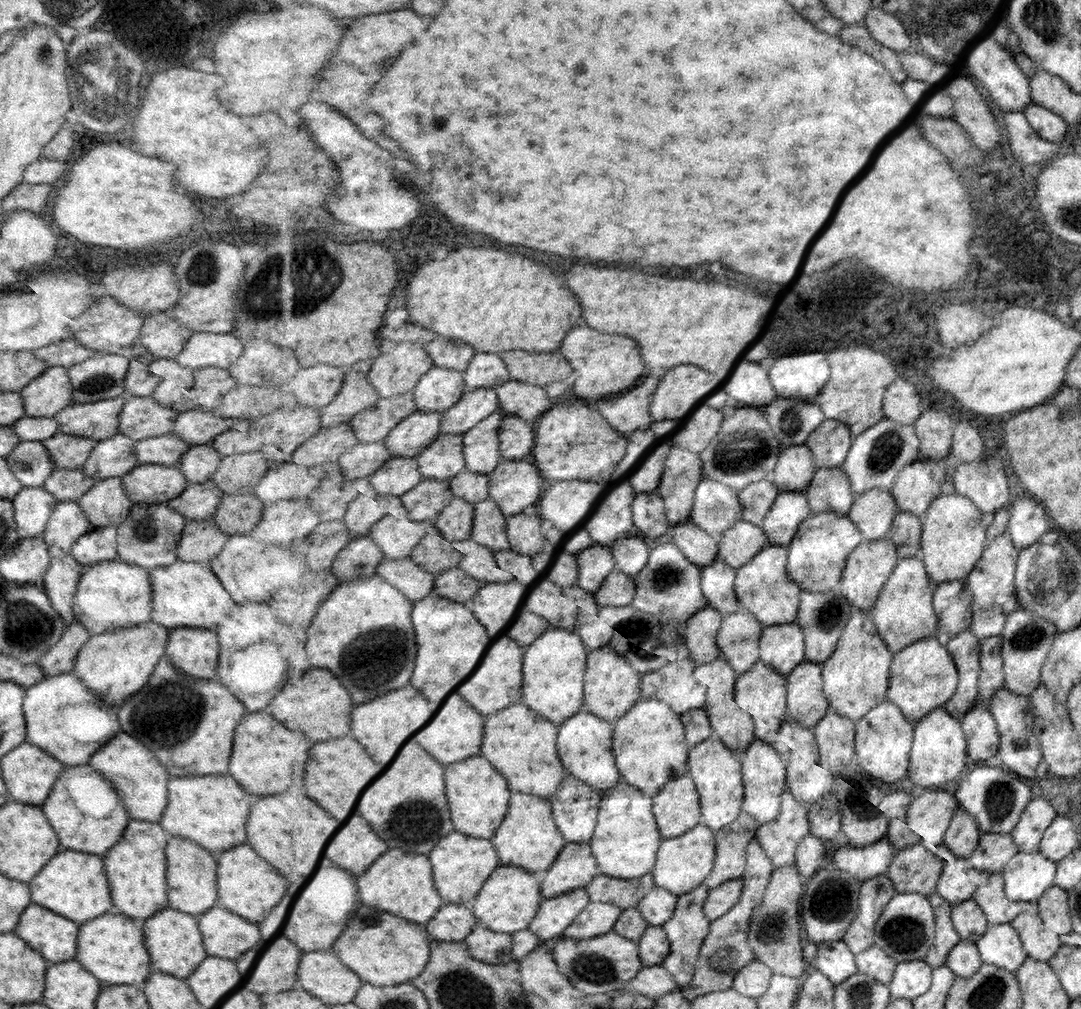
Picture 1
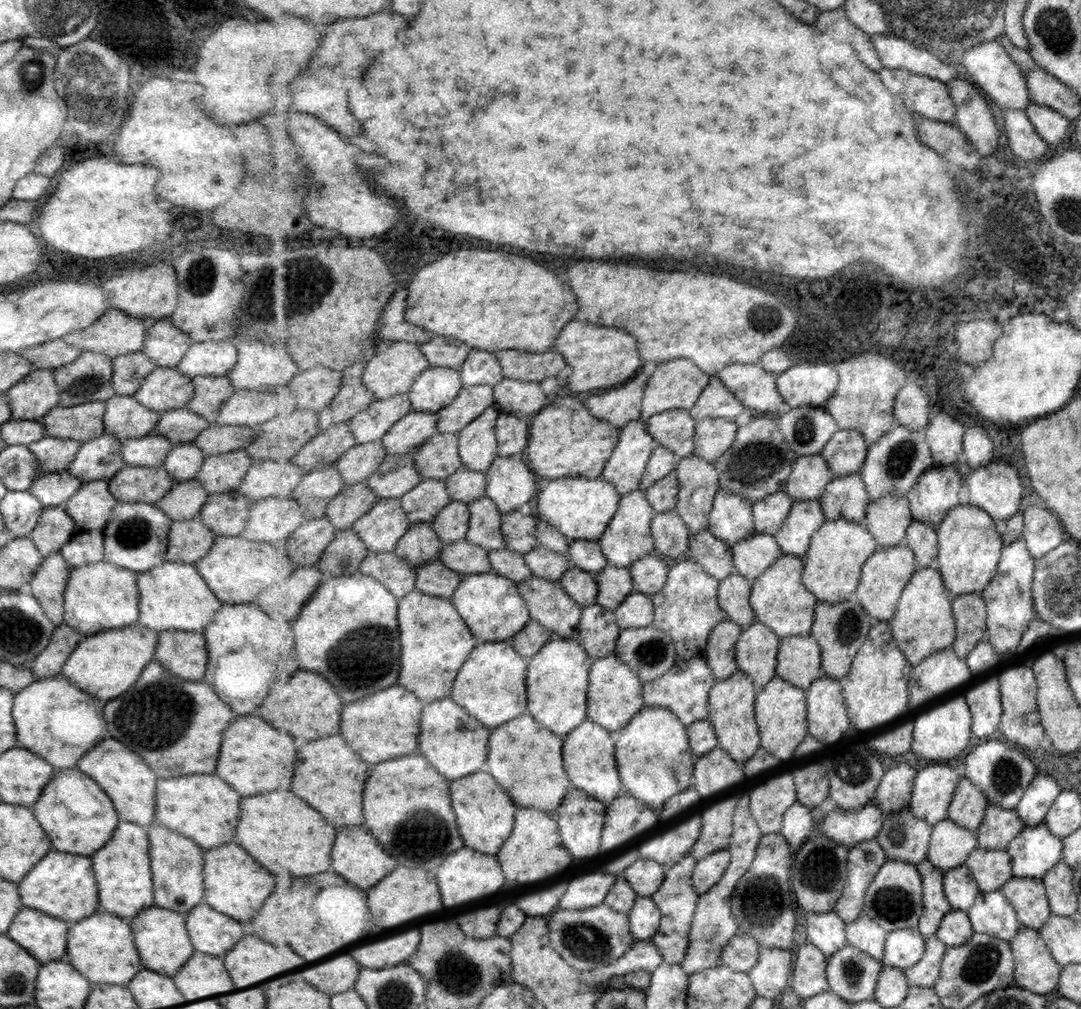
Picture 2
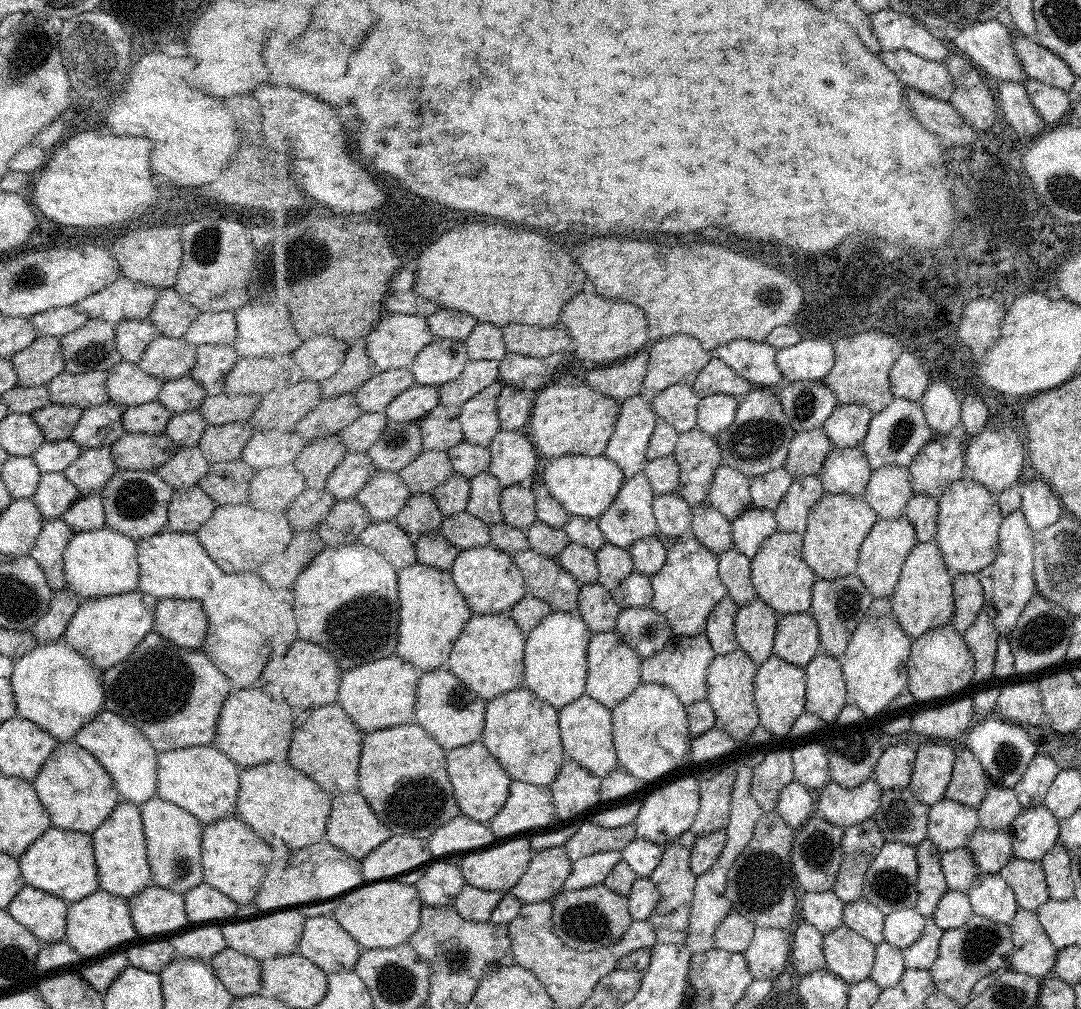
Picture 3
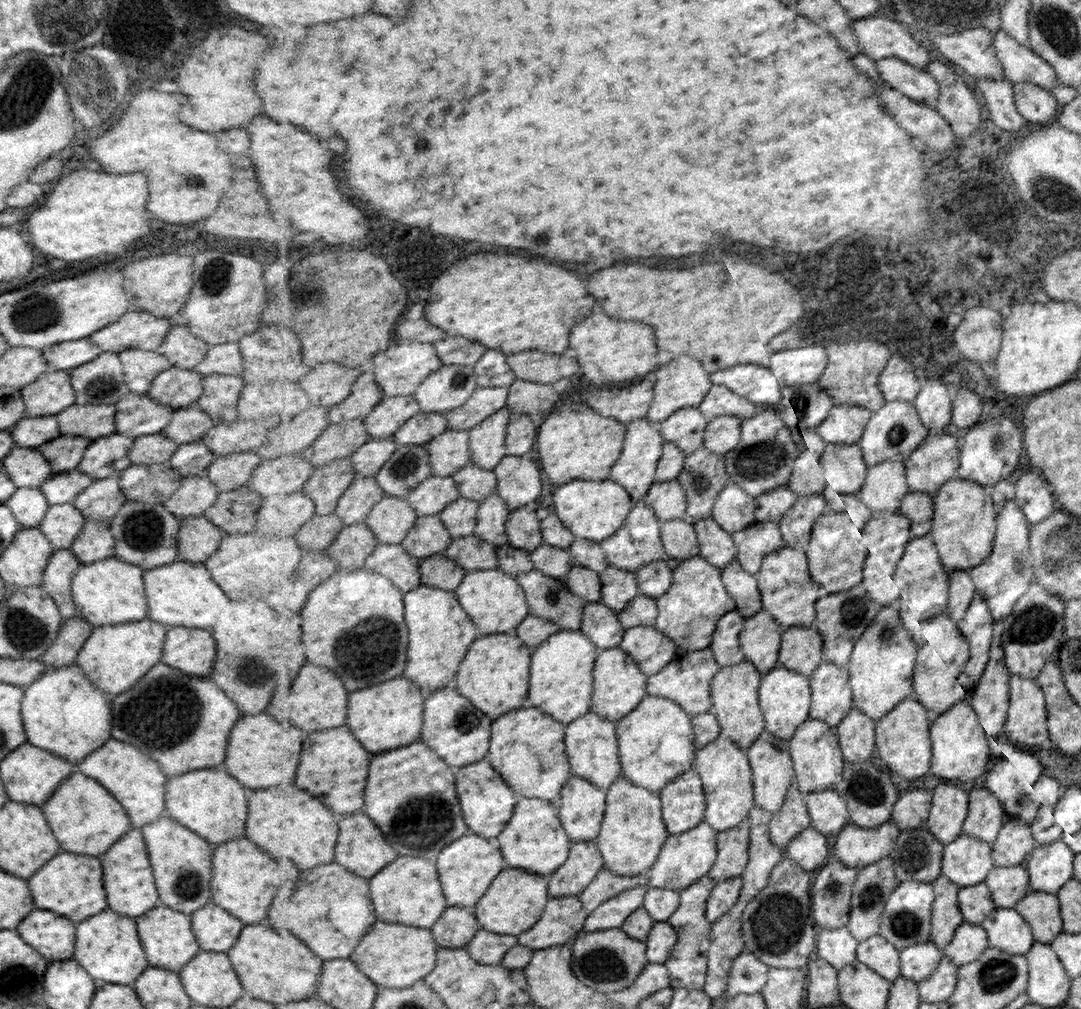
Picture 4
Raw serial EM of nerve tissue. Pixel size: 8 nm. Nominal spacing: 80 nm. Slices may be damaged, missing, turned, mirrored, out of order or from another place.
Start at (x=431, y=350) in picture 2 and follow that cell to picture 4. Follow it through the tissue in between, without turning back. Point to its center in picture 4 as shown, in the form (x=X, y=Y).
(x=456, y=350)

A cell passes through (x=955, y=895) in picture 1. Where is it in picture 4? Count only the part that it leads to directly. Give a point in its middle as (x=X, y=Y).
(x=967, y=863)

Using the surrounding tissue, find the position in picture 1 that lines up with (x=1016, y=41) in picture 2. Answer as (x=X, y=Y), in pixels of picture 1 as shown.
(x=1009, y=35)

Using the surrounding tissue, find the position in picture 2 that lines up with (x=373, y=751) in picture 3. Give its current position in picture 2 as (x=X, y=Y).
(x=379, y=780)

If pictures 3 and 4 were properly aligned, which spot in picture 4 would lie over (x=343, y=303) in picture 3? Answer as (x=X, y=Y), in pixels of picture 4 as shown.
(x=346, y=335)

